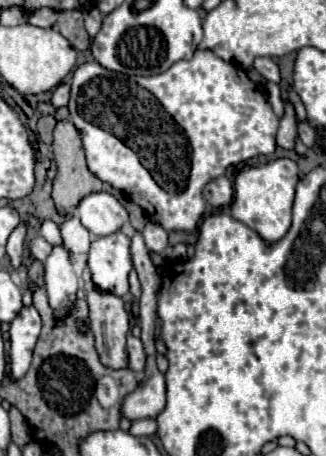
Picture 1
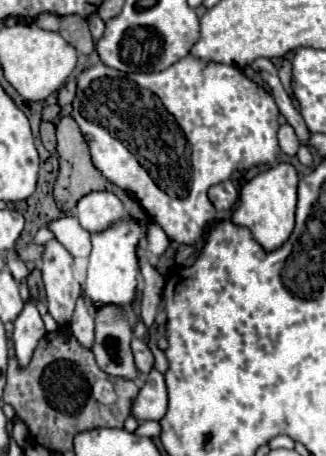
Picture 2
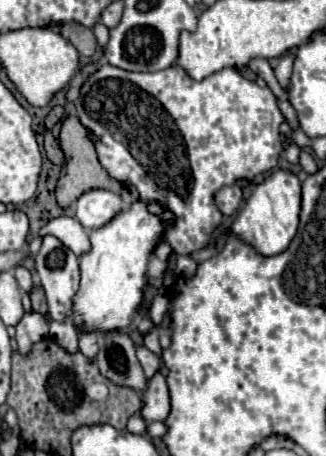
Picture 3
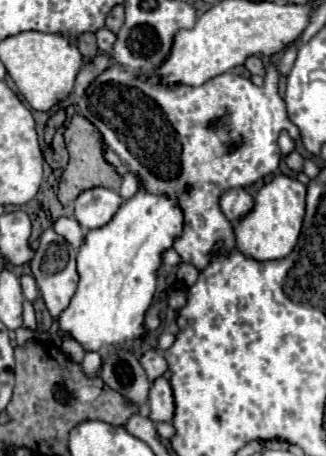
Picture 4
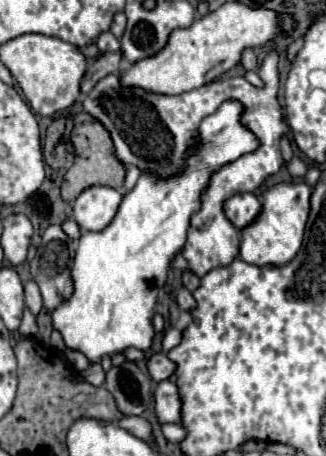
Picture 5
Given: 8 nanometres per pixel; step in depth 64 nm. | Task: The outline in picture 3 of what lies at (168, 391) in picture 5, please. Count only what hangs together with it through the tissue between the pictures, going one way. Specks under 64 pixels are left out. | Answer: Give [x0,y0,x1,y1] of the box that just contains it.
[142,372,170,422]

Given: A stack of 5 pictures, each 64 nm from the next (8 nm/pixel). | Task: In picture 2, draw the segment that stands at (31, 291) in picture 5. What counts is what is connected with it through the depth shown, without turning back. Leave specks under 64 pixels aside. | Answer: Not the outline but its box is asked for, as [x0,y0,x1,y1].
[8,250,30,282]

